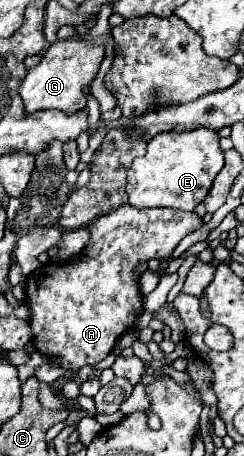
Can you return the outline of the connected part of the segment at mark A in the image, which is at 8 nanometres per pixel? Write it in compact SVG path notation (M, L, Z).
M124 204L122 208L90 222L90 242L84 248L86 256L78 264L46 264L28 276L26 296L34 348L46 356L60 358L62 368L70 368L74 372L86 364L98 364L104 360L110 354L114 342L134 326L138 314L142 312L142 294L138 288L138 278L132 272L134 266L150 258L168 258L178 242L200 226L202 218L196 212L180 212L172 208L132 208L130 204Z

